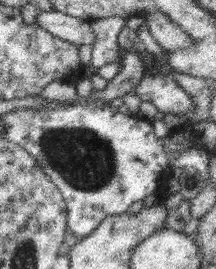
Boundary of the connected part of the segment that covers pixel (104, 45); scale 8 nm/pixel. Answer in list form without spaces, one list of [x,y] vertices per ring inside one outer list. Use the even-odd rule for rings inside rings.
[[[111,16],[99,18],[90,22],[92,30],[96,35],[93,42],[93,59],[91,65],[85,66],[82,73],[77,77],[76,83],[82,79],[90,79],[97,74],[97,69],[107,64],[119,62],[119,44],[117,36],[126,24],[126,20],[121,16]]]

